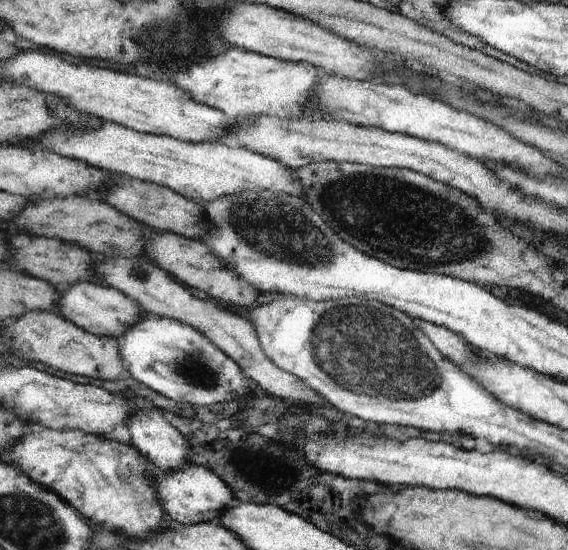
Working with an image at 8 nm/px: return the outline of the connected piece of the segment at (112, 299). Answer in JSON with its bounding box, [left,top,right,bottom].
[53,282,147,338]

